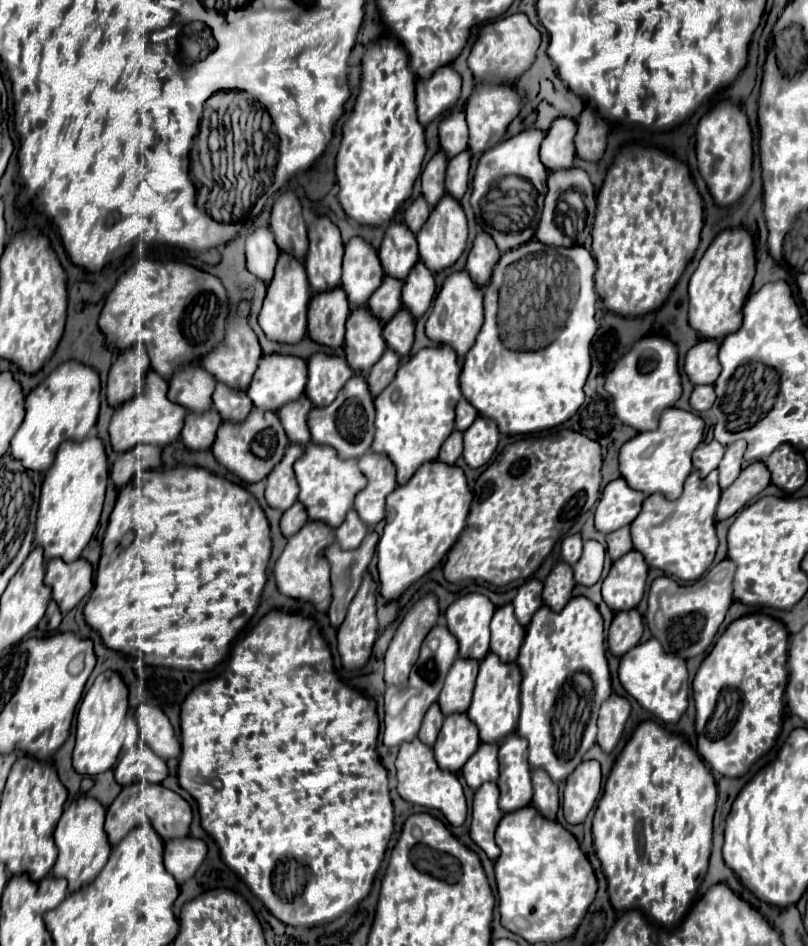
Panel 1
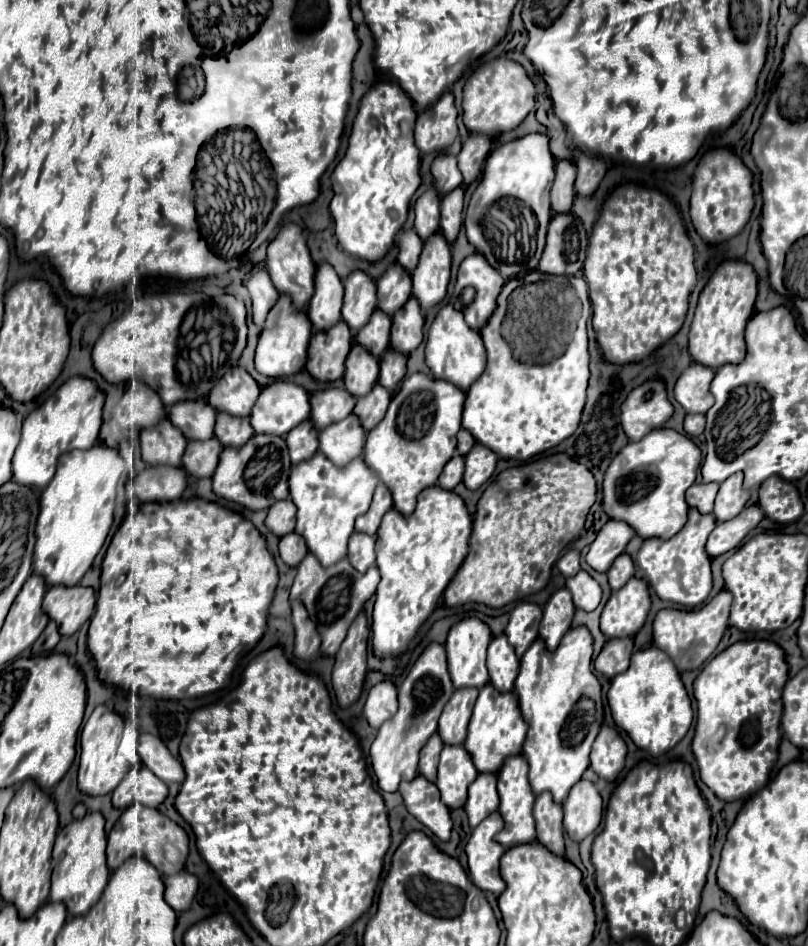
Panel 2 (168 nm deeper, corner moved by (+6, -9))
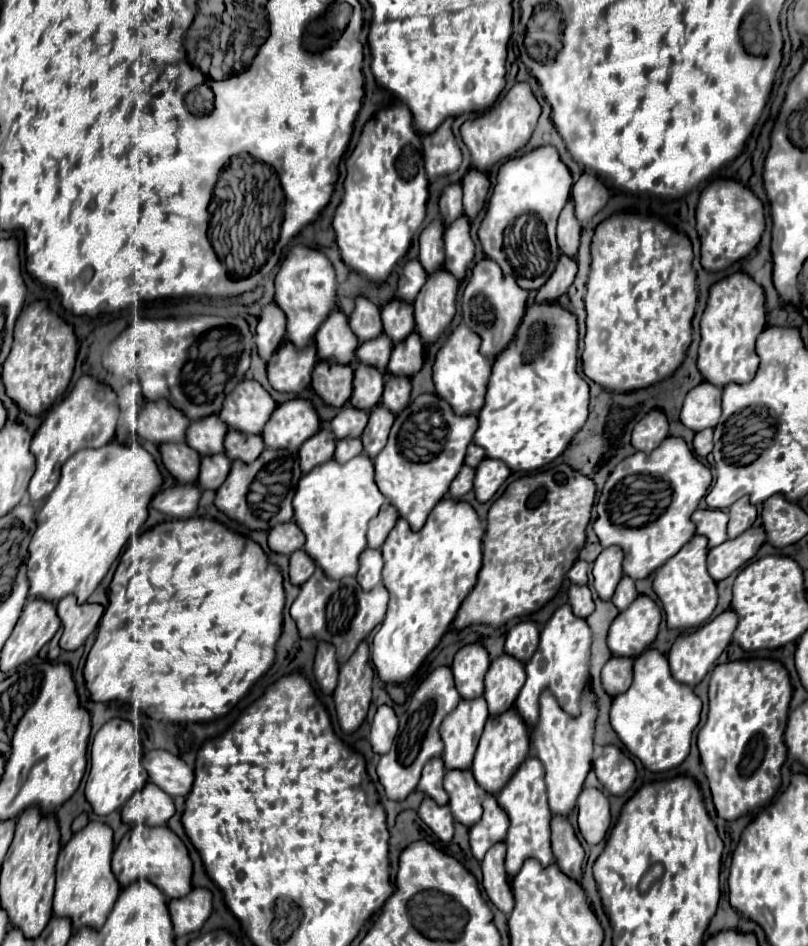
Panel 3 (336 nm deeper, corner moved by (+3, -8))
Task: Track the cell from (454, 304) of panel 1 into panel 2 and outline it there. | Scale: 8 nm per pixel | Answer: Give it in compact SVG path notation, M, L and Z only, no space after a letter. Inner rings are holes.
M447 305L439 311L435 317L431 329L429 329L429 339L427 339L427 367L431 369L431 375L435 379L451 381L455 383L461 391L467 391L483 373L487 359L485 359L485 347L483 339L477 331L473 331L467 323L461 311L455 311L453 305Z

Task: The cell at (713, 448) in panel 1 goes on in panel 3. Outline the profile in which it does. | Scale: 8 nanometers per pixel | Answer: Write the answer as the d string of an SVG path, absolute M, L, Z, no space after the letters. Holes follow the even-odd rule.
M698 508L692 514L692 522L696 524L696 532L708 538L708 548L714 544L722 544L726 540L726 512L724 510L710 510Z

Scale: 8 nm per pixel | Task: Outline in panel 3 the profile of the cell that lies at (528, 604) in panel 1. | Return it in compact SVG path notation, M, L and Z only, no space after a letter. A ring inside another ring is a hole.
M534 620L518 622L514 628L510 628L504 650L526 662L534 654L534 648L538 648L538 636L540 636L540 628Z

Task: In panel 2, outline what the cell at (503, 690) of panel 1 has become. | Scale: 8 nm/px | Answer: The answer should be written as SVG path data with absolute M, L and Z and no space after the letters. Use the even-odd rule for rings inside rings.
M485 685L479 693L479 699L473 709L473 717L469 723L469 733L465 741L465 749L477 767L479 773L497 773L503 761L509 755L519 755L523 749L523 737L527 733L527 723L519 713L519 701L513 691L501 693L491 685Z

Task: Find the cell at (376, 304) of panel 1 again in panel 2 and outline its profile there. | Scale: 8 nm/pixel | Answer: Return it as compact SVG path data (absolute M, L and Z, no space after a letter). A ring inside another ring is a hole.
M375 311L371 321L357 333L357 343L363 345L373 357L381 357L389 349L389 331L391 331L391 317L383 311Z

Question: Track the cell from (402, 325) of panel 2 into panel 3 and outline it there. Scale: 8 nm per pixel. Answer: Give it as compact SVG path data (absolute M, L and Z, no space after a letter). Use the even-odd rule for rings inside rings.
M412 330L402 342L394 344L392 354L390 354L388 370L392 374L398 374L398 376L416 374L422 366L422 350L424 350L422 338L418 336L416 330Z

